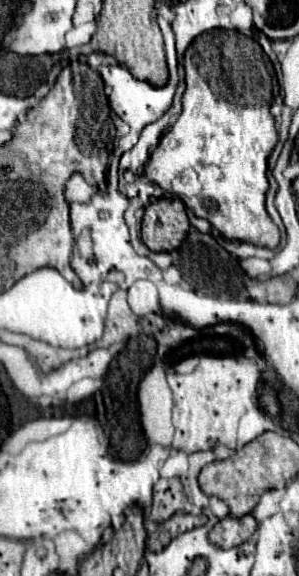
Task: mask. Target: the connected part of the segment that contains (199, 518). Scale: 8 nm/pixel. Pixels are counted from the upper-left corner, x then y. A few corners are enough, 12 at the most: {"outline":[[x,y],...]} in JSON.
{"outline":[[175,515],[149,537],[149,547],[159,551],[173,537],[207,523],[205,515]]}

